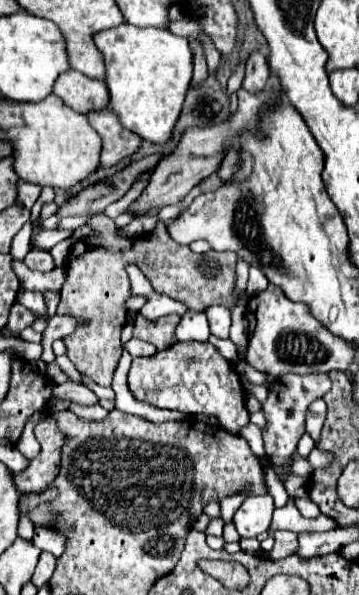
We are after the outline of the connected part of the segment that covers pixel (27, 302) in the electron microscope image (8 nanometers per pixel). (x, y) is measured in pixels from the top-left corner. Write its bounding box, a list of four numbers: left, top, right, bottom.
[17,291,47,315]

